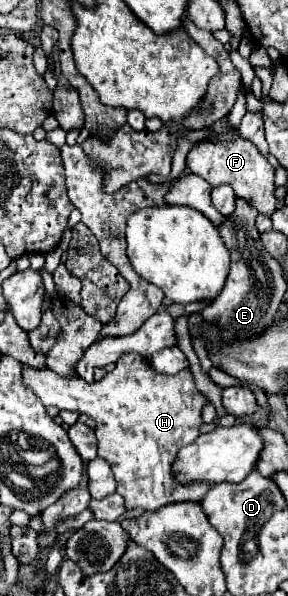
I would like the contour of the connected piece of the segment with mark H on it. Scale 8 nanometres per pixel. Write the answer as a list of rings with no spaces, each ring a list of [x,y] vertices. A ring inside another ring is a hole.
[[[123,353],[115,369],[95,383],[61,377],[51,369],[33,369],[27,365],[23,365],[23,381],[45,407],[55,405],[57,409],[87,413],[97,421],[99,455],[111,463],[117,493],[125,499],[127,509],[141,507],[155,511],[161,505],[179,501],[199,503],[203,493],[211,489],[211,485],[173,485],[173,477],[169,477],[173,453],[199,437],[203,423],[201,407],[207,403],[195,389],[189,369],[177,375],[163,375],[139,353]]]

